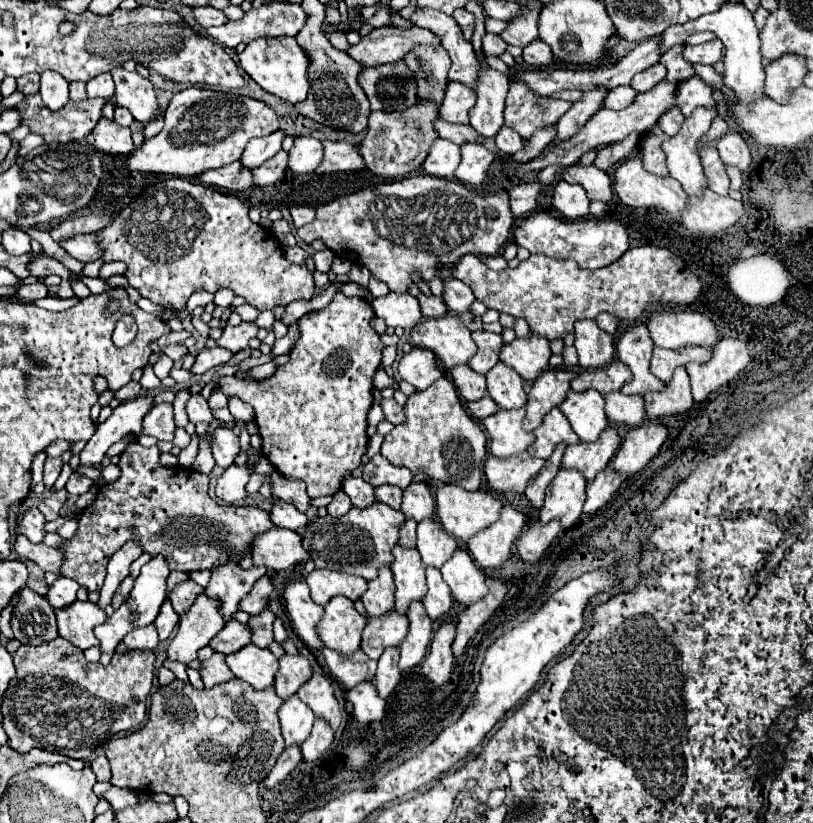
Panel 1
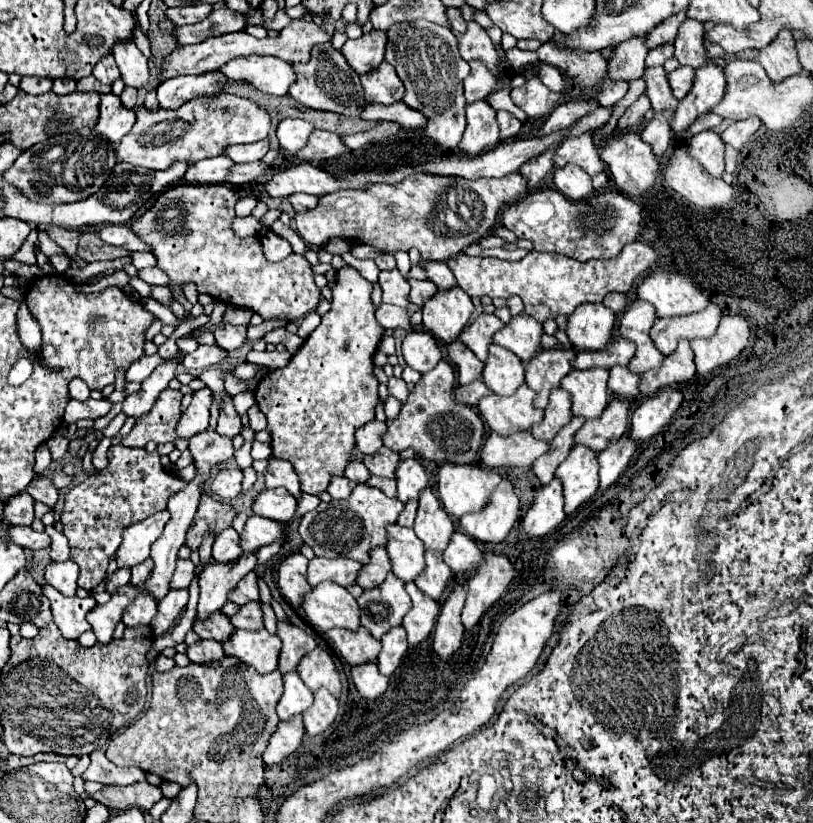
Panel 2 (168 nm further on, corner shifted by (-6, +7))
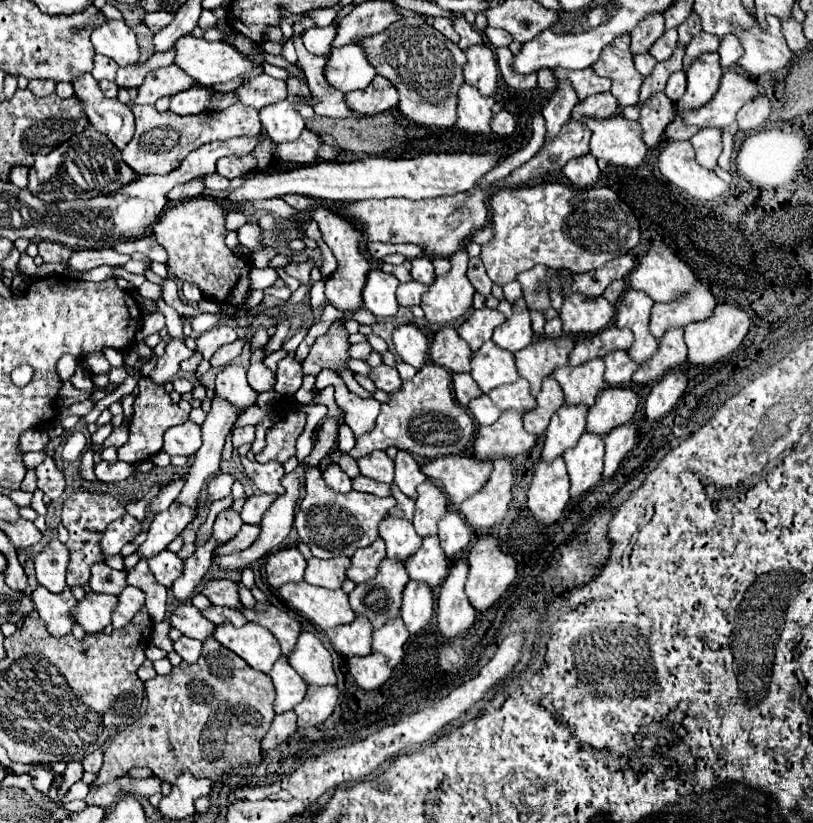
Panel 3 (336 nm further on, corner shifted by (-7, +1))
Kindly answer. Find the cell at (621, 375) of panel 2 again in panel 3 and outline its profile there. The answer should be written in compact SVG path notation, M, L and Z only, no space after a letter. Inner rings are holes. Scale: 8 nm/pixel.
M611 352L605 360L605 382L609 386L627 386L631 382L631 376L637 372L637 364L631 362L627 352Z

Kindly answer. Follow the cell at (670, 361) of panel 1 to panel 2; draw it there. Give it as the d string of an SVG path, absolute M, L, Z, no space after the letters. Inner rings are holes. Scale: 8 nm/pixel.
M708 304L706 310L700 310L698 314L686 314L682 318L656 318L654 326L650 330L650 338L654 340L656 348L668 356L678 346L680 338L692 340L692 338L708 338L716 332L720 322L722 310L716 304Z

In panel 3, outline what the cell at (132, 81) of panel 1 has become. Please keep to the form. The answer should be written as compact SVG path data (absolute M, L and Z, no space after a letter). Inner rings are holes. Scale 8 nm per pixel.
M107 20L93 30L91 42L95 46L95 52L111 56L111 60L115 60L121 68L139 64L141 52L137 46L137 38L125 22Z

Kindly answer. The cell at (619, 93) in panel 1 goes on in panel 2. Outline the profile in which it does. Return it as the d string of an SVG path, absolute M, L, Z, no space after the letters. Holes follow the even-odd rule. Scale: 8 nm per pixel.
M544 42L538 48L538 58L540 62L562 70L570 80L574 80L574 86L582 96L596 96L604 108L614 106L628 92L626 80L606 78L606 60L600 52L568 54L552 46L552 42Z

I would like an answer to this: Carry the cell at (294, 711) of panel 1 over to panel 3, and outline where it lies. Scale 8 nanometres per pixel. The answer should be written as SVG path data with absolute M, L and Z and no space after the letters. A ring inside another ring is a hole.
M277 660L273 670L269 672L273 678L273 684L277 688L277 698L275 698L275 714L293 710L303 696L307 694L307 684L301 680L301 676L289 666L285 660Z

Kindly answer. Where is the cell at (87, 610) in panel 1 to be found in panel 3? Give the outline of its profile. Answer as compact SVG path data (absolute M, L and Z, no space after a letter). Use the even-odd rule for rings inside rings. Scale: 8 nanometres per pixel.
M39 586L37 590L33 590L31 598L35 602L39 616L47 622L47 630L55 638L63 638L63 636L71 634L71 630L75 626L71 612L77 606L77 600L73 598L71 588L65 588L65 592L61 592L61 594L53 594L47 588Z

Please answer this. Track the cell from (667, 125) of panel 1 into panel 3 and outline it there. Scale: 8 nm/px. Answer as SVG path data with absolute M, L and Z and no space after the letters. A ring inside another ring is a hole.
M643 54L643 56L635 56L635 68L641 72L641 76L649 76L655 68L655 58L651 54Z

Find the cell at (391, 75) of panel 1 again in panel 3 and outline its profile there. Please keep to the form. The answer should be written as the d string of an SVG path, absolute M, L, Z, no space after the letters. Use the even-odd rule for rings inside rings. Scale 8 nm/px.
M375 76L373 82L363 90L347 92L345 98L347 98L349 108L363 114L363 116L387 112L393 106L397 106L397 102L399 102L395 86L383 76Z

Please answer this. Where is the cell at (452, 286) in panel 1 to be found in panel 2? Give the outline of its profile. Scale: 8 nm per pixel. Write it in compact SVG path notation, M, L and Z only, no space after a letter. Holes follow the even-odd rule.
M424 262L422 268L424 268L428 280L432 280L440 290L456 286L454 274L448 270L448 266L444 262Z

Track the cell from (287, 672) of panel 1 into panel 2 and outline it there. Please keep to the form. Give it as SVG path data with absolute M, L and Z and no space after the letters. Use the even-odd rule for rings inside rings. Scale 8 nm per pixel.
M280 622L276 624L276 634L282 640L282 652L280 652L280 662L278 670L280 672L290 672L298 666L298 662L316 648L316 638L306 632L304 628L298 628L292 622Z

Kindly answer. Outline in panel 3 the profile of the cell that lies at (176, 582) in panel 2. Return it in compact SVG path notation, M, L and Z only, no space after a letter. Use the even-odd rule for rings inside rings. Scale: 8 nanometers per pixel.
M169 550L159 552L159 556L153 556L147 562L149 562L149 568L155 574L157 582L163 584L165 588L171 588L173 582L177 578L181 578L181 574L183 574L183 560Z

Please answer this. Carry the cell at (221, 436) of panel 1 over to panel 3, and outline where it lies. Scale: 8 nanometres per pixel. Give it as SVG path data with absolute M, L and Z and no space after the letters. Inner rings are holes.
M225 366L217 374L217 382L215 382L215 398L227 400L239 412L243 412L245 408L257 402L257 392L249 386L245 374L247 372L243 366Z

